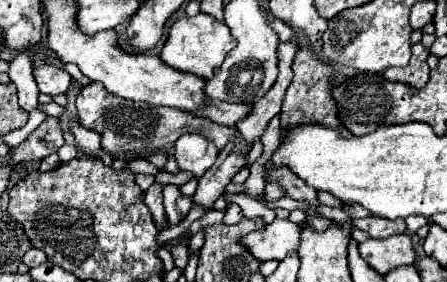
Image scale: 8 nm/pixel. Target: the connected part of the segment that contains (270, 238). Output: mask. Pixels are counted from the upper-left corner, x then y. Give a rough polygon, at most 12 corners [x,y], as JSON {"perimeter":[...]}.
{"perimeter":[[273,220],[243,238],[249,252],[283,260],[299,250],[301,224]]}

